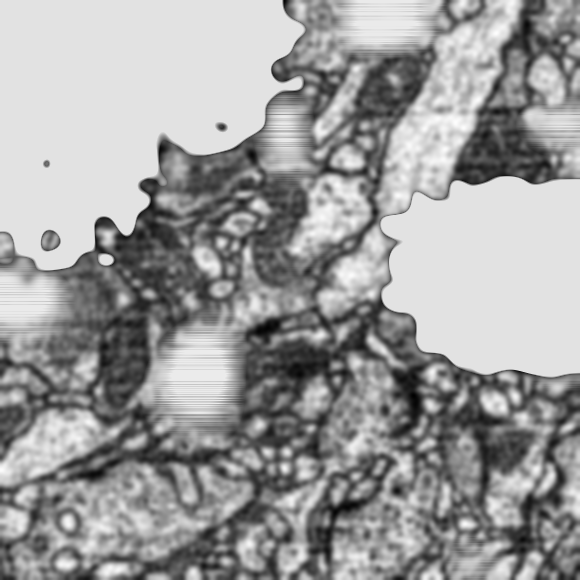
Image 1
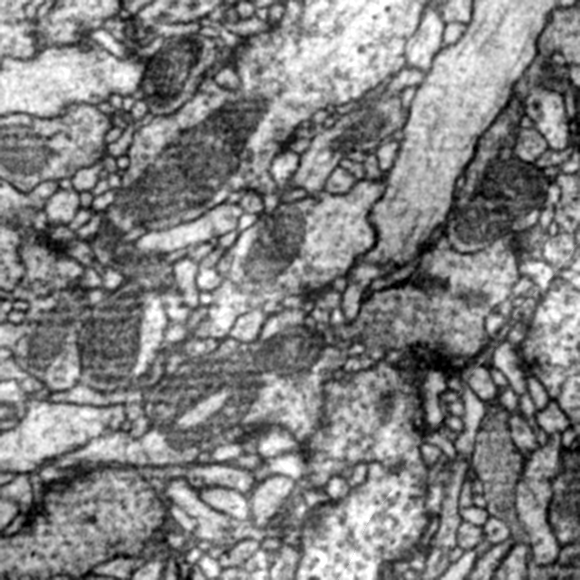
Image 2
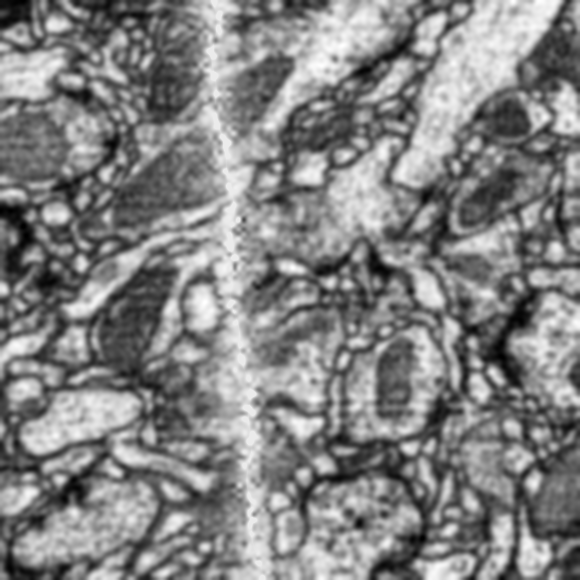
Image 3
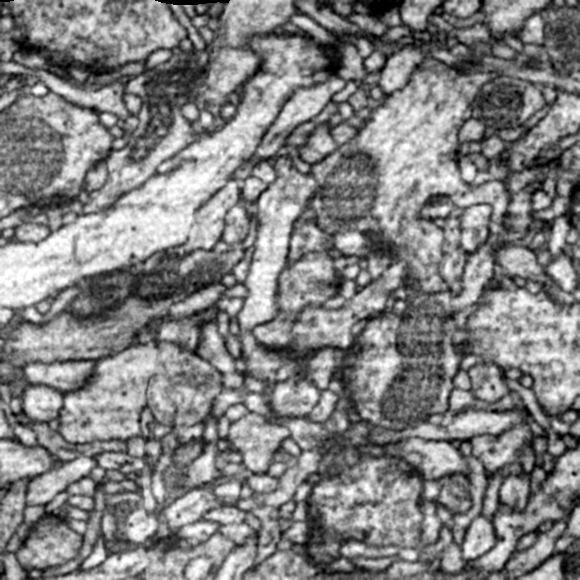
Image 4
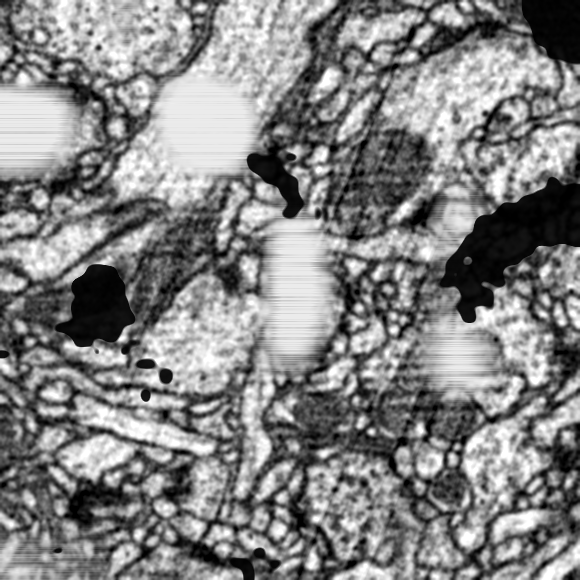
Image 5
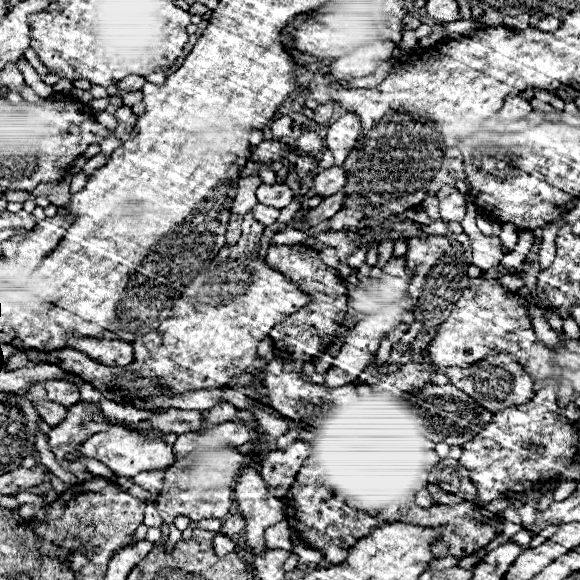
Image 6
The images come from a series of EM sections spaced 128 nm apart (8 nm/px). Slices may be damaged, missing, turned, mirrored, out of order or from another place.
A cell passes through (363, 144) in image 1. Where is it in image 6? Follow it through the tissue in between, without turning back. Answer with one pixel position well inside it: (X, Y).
(305, 165)

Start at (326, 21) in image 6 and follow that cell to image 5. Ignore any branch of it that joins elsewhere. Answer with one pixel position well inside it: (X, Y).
(357, 32)

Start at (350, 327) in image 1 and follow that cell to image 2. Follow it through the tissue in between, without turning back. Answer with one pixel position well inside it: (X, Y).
(240, 389)

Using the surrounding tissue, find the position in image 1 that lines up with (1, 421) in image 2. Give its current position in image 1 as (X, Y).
(19, 421)

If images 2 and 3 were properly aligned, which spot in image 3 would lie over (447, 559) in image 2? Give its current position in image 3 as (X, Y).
(436, 563)

